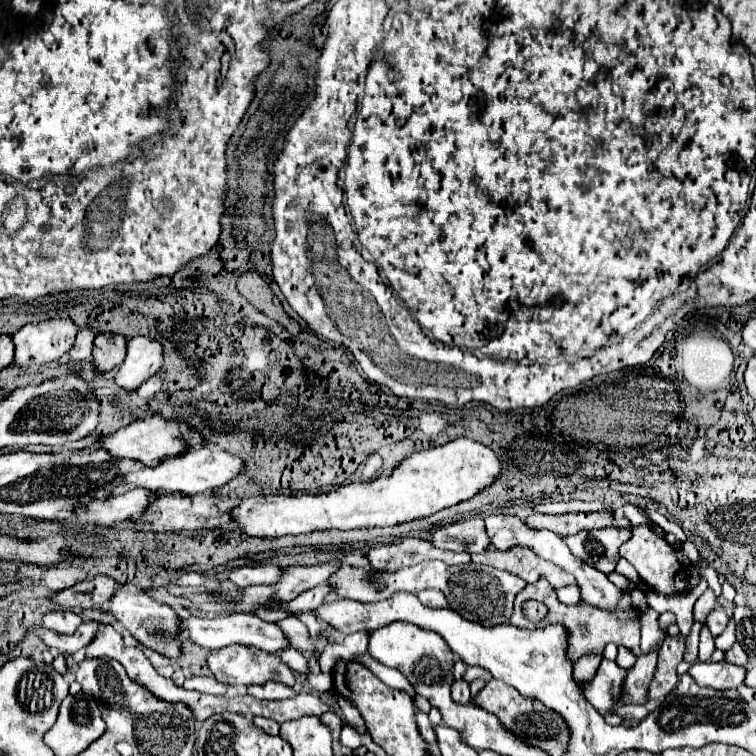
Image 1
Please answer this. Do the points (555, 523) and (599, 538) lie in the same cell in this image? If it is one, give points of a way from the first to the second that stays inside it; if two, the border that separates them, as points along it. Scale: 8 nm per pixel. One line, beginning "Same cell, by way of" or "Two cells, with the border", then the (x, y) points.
Two cells, with the border (563, 538), (570, 535), (575, 535), (580, 531), (589, 531), (599, 528), (630, 528)

